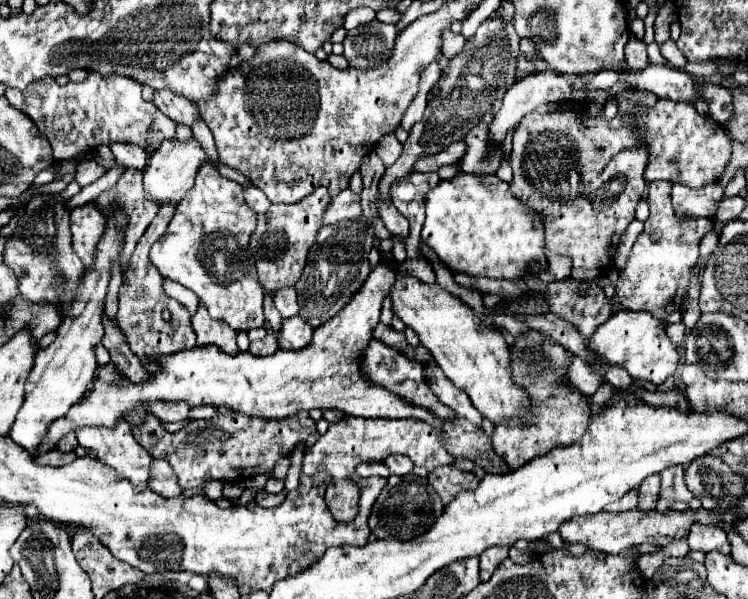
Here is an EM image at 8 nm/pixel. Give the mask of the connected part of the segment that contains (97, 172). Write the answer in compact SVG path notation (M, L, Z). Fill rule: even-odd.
M94 159L84 160L76 167L75 180L81 187L84 187L95 182L106 172L107 170L99 165Z

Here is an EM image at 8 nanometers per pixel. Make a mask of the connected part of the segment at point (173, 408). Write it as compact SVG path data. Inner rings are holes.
M152 404L148 412L158 416L162 422L178 422L178 420L186 420L188 416L186 404Z

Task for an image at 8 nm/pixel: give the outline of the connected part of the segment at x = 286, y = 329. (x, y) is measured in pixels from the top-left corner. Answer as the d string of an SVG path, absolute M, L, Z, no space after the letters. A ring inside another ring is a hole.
M300 316L284 318L280 332L278 332L278 346L282 350L304 348L310 342L312 332L314 328L310 328L310 324L306 324L306 320L302 320Z

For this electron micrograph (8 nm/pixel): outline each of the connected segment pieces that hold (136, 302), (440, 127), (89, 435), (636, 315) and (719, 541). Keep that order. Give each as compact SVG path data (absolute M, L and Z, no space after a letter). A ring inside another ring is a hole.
M166 206L160 208L158 216L152 220L150 228L140 238L132 258L130 258L130 270L126 272L126 284L120 290L120 310L118 310L118 326L126 334L126 340L132 348L132 352L146 364L148 356L162 356L162 354L174 354L178 350L194 348L194 332L190 332L190 312L176 302L174 298L166 296L162 290L162 274L150 260L150 248L152 244L166 232L166 226L170 222L170 216L174 216L174 208Z
M494 12L474 34L472 40L466 42L464 50L450 62L446 80L442 82L442 90L438 96L434 96L424 112L422 122L414 124L410 130L408 140L404 142L404 150L400 158L386 168L378 192L382 196L390 194L390 186L394 180L408 176L414 170L414 164L422 156L430 156L452 144L454 140L464 140L464 136L472 130L478 120L482 120L484 112L492 108L492 102L496 98L502 98L504 92L510 88L510 74L514 74L514 58L518 52L518 34L510 22L504 22L498 12ZM472 62L484 62L484 72L462 72Z
M122 420L122 424L118 424L118 428L98 428L98 426L90 426L90 428L80 428L76 432L78 436L78 444L82 448L94 450L96 458L100 462L104 462L106 466L114 468L122 478L126 478L136 492L144 492L148 488L150 482L150 472L152 472L152 456L134 440L134 436L130 434L130 424Z
M618 310L604 322L594 336L588 340L588 352L596 358L596 364L590 364L594 372L604 376L608 368L626 368L632 378L650 380L662 384L670 374L676 372L680 354L678 348L668 340L664 328L658 328L658 322L648 312L630 312Z
M694 524L688 534L688 546L690 550L702 550L702 552L712 552L718 550L722 554L730 554L730 544L726 538L726 532L718 526L704 526L704 524Z

